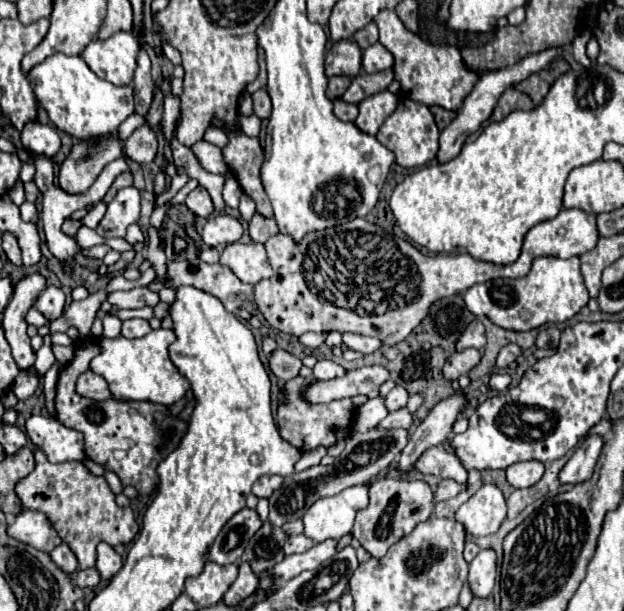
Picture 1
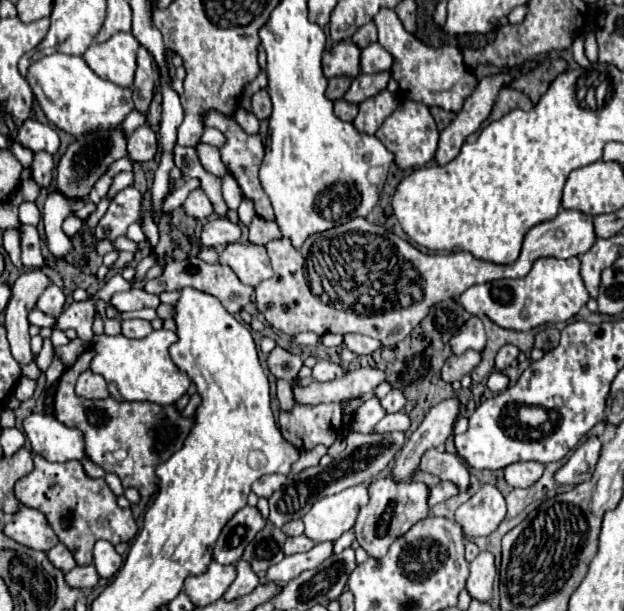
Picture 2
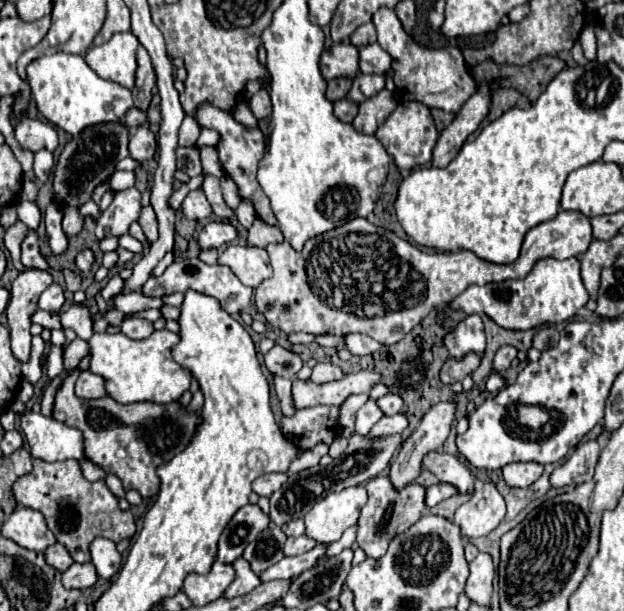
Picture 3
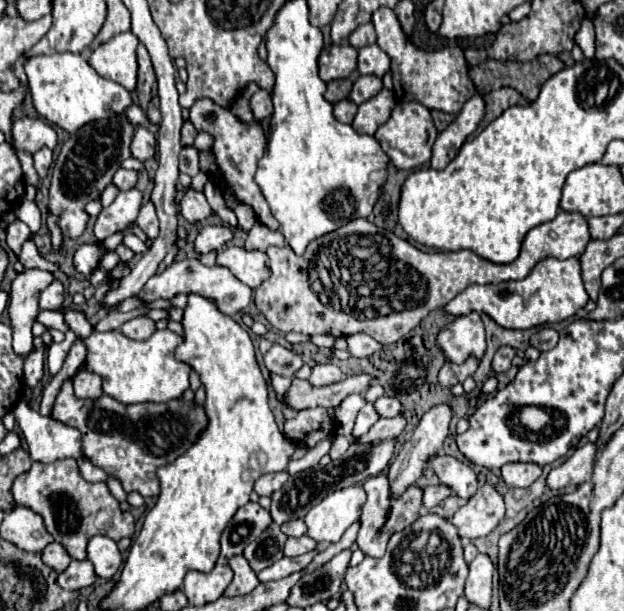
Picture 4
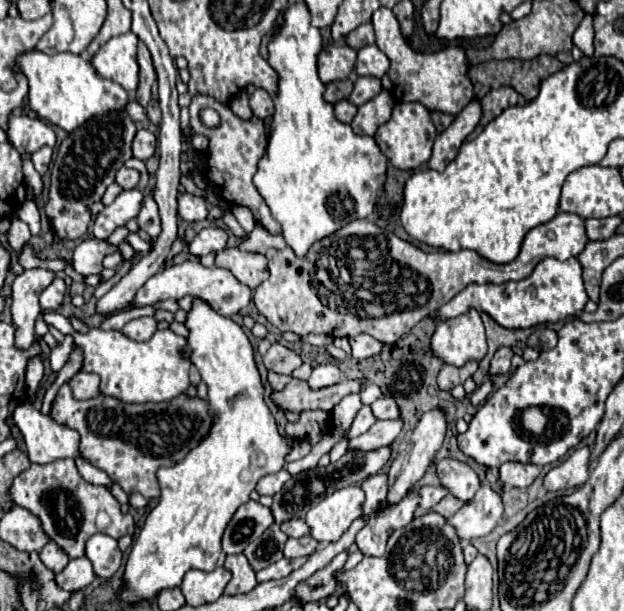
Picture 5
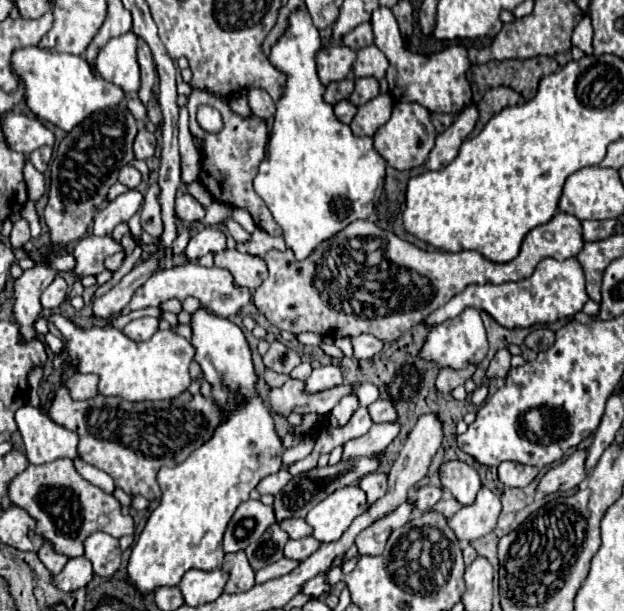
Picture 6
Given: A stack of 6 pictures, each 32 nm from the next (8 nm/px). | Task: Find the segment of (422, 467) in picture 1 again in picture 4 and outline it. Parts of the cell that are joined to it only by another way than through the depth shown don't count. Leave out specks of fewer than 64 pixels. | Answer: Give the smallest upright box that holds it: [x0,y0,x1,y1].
[428,454,478,498]

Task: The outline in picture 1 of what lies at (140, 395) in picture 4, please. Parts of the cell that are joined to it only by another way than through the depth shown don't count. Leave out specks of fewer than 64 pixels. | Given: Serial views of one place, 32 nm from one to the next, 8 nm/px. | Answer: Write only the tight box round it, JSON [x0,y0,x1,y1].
[90,328,190,406]

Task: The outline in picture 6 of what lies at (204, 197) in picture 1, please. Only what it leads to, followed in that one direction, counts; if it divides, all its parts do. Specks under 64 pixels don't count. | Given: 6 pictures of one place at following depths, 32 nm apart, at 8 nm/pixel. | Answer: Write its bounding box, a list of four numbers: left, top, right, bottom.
[176,194,206,222]

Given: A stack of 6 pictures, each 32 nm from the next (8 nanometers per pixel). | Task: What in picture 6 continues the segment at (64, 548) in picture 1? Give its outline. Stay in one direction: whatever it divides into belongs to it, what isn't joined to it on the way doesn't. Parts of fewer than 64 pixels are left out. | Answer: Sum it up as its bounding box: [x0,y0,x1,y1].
[38,542,68,574]

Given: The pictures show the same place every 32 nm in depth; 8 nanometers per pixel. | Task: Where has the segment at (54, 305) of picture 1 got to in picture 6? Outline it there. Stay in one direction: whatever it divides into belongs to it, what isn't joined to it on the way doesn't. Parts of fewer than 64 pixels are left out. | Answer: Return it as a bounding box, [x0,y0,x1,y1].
[40,276,68,310]

